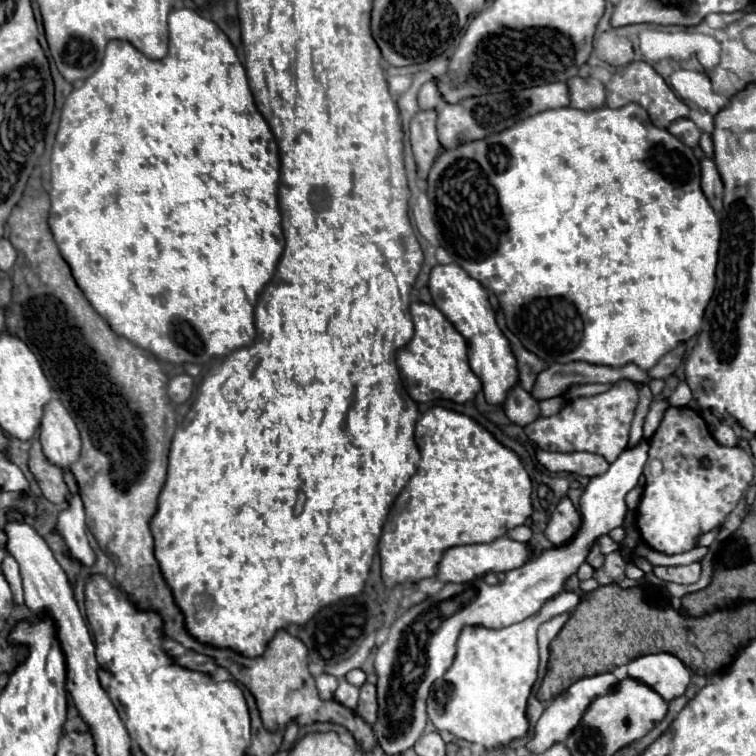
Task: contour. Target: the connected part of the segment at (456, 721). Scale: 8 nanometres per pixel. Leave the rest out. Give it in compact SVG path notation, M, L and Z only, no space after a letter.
M563 590L559 596L545 602L537 614L507 628L489 630L465 626L457 642L455 662L447 674L433 684L431 696L427 698L427 714L433 726L471 744L481 744L487 750L505 748L513 740L525 738L529 734L527 702L539 666L537 628L557 614L575 610L579 602L581 596L577 592Z

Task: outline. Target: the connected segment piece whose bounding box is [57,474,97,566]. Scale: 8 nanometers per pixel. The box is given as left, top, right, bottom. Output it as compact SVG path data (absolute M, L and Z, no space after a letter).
M65 474L65 482L69 486L69 492L73 494L69 508L63 510L59 514L59 522L57 522L57 530L63 536L65 544L69 546L71 554L83 562L85 566L93 566L97 556L91 548L91 544L87 542L87 534L85 534L85 512L83 512L83 502L79 498L79 490L77 490L77 482L71 474Z

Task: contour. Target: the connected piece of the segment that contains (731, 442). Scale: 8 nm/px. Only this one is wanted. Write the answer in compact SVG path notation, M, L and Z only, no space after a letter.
M721 426L721 428L715 432L715 438L717 438L723 446L735 446L735 444L737 444L737 436L733 436L731 426Z

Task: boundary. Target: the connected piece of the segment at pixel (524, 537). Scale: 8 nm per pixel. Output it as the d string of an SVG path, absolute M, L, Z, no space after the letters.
M517 526L517 528L513 528L507 536L511 538L511 540L519 540L519 542L527 542L527 540L531 540L531 528L529 526Z

